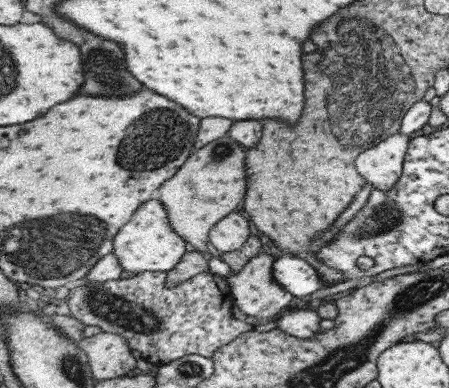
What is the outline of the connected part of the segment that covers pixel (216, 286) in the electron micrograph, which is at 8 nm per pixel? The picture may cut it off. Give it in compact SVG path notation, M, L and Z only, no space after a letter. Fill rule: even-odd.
M146 271L130 278L118 277L101 283L82 283L68 291L65 296L66 304L72 318L84 325L98 326L102 332L121 336L130 350L136 350L142 359L157 366L189 354L210 359L217 348L253 328L251 324L234 318L230 313L233 300L226 278L208 271L195 274L176 286L166 287L165 276L166 273Z

